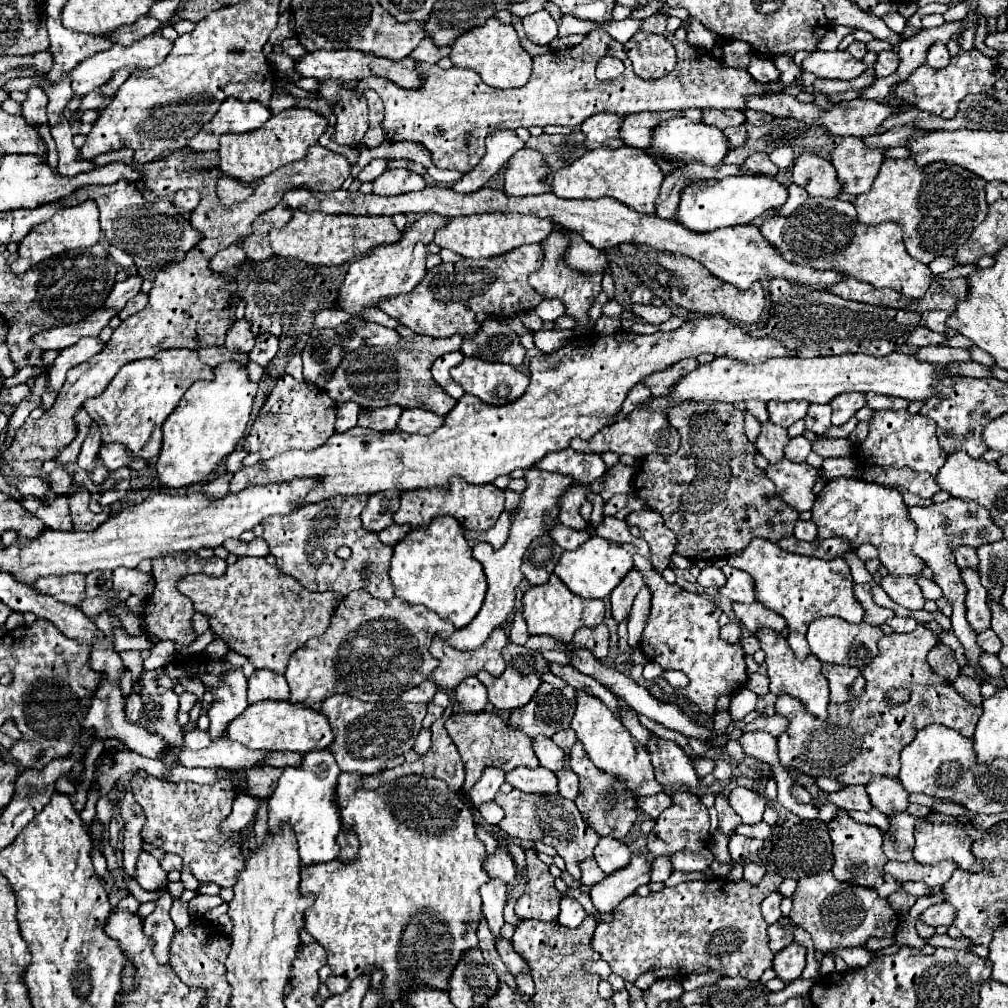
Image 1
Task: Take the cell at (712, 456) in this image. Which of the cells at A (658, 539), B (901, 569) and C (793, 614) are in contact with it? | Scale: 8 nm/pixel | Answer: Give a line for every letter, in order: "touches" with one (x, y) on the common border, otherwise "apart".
A: touches (665, 525)
B: touches (839, 536)
C: touches (783, 550)

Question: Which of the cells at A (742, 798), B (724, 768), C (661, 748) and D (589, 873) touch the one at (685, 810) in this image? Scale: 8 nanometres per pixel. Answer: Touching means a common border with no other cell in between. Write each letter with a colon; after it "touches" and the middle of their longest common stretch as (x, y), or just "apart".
A: apart
B: apart
C: touches (687, 792)
D: apart

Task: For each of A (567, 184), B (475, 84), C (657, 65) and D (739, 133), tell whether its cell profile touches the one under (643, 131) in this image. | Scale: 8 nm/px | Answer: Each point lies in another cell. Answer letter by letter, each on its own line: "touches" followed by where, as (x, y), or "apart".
A: touches (635, 147)
B: touches (653, 111)
C: apart
D: apart

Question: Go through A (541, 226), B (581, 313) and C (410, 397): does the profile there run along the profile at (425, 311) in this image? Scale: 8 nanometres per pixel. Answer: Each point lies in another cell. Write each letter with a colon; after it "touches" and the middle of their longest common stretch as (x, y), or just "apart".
A: touches (500, 254)
B: touches (536, 270)
C: touches (439, 337)

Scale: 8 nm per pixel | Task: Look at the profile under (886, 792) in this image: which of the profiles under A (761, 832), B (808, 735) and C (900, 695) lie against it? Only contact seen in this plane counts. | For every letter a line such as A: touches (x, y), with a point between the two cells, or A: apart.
A: apart
B: touches (881, 775)
C: apart

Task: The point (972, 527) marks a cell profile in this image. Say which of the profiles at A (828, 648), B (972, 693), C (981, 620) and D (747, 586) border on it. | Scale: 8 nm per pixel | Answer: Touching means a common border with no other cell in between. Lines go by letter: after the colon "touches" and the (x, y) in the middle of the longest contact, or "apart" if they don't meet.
A: apart
B: touches (971, 675)
C: touches (965, 603)
D: apart

